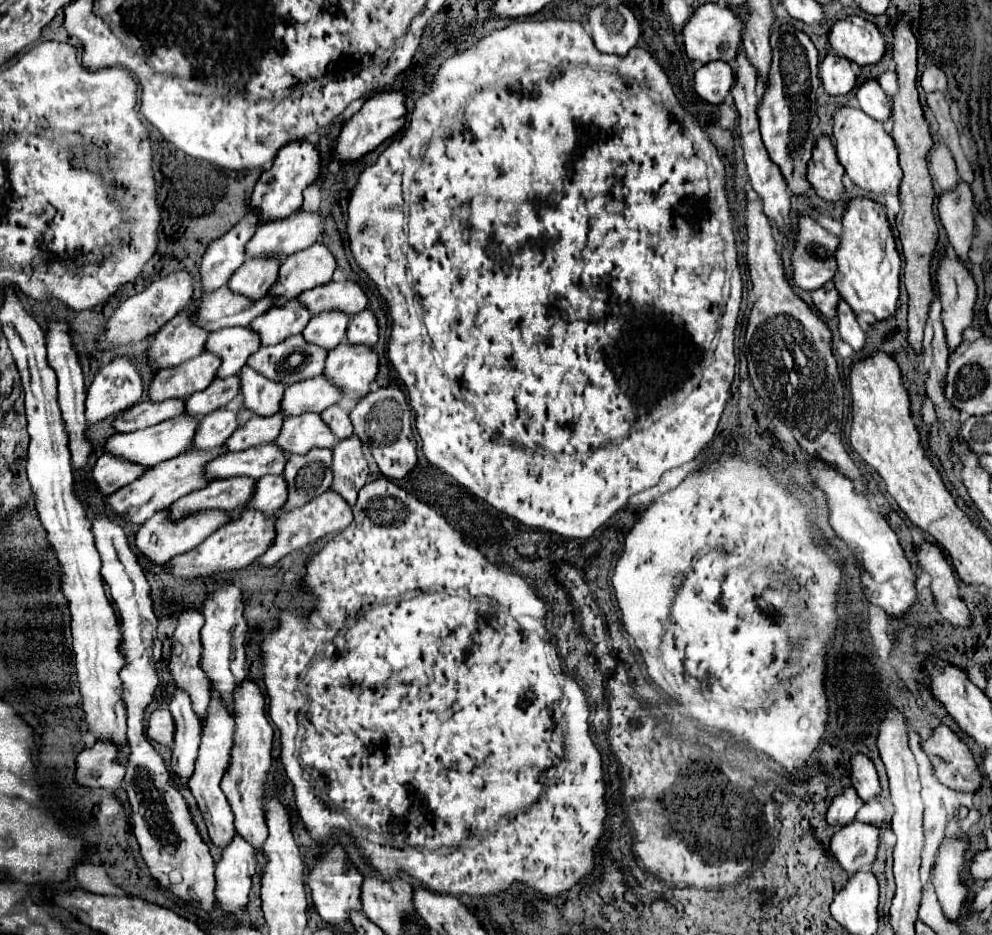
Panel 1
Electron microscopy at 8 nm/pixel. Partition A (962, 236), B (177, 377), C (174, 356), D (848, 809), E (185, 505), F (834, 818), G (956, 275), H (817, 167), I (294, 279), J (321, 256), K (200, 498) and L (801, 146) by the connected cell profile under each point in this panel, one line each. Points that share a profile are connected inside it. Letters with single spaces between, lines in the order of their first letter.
A
B
C
D F
E K
G
H
I J
L

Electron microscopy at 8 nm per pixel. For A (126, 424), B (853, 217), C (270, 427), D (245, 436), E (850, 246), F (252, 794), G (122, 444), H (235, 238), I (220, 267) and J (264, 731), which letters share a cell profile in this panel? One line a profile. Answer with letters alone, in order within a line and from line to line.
A
B E
C D
F J
G
H I

